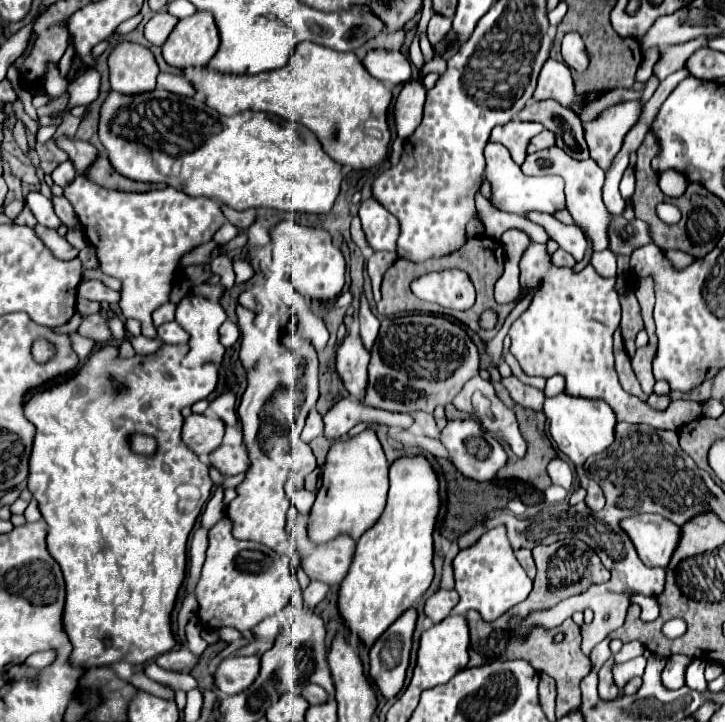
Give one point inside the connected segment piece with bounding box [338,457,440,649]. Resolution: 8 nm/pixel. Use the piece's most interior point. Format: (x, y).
(391, 569)

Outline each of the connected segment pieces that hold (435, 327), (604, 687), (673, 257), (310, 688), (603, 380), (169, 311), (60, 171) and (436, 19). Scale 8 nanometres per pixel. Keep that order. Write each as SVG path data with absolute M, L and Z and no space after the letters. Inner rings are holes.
M408 315L396 319L384 317L378 339L370 351L368 385L360 403L398 413L432 413L436 405L452 403L452 397L456 397L468 379L478 375L478 369L478 349L466 331L454 321L434 315ZM452 365L460 367L452 373Z
M610 657L598 673L598 693L602 699L612 699L618 695L618 687L612 679L612 665L614 665L614 657Z
M666 251L666 257L668 257L668 261L672 265L676 265L676 269L684 269L684 267L688 267L694 261L692 255L682 253L682 251Z
M306 685L302 689L302 697L310 703L310 705L320 705L322 701L328 701L328 695L324 693L324 689L320 689L320 685Z
M530 243L520 259L520 285L526 287L528 291L536 287L538 283L542 285L536 291L530 307L510 327L510 339L512 339L510 353L518 359L520 367L528 375L540 375L548 379L554 373L560 373L566 377L566 393L572 393L576 397L588 397L588 399L604 399L620 421L632 421L632 423L640 421L656 429L676 431L684 427L688 421L694 421L696 417L702 415L702 403L680 399L680 401L672 401L666 411L656 411L648 403L626 393L618 383L618 375L614 371L612 335L616 327L620 325L620 301L618 301L618 293L614 291L614 281L616 279L600 277L592 265L584 267L580 273L574 273L572 269L566 269L566 267L554 267L550 263L550 255L546 253L546 245Z
M168 302L157 308L152 314L154 326L157 328L165 322L175 319L176 305Z
M70 161L60 163L60 165L52 171L52 181L54 181L56 185L60 185L60 187L70 185L74 177L76 177L76 169L74 169L74 165L72 165Z
M432 13L432 19L428 23L428 39L432 45L436 45L436 41L440 41L440 37L444 37L444 33L448 33L448 29L452 29L452 21L440 13Z

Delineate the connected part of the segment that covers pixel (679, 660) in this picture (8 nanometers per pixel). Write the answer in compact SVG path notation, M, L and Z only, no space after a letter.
M672 655L666 661L666 667L662 671L662 685L666 689L674 691L684 685L684 671L686 671L688 661L690 661L690 657L684 657L684 655Z

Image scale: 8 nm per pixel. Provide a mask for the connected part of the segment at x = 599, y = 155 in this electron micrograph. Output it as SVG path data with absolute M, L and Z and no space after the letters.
M640 99L616 103L604 109L594 121L584 123L584 139L590 149L590 157L598 161L602 169L610 167L610 161L620 151L626 133L640 121L644 103Z

